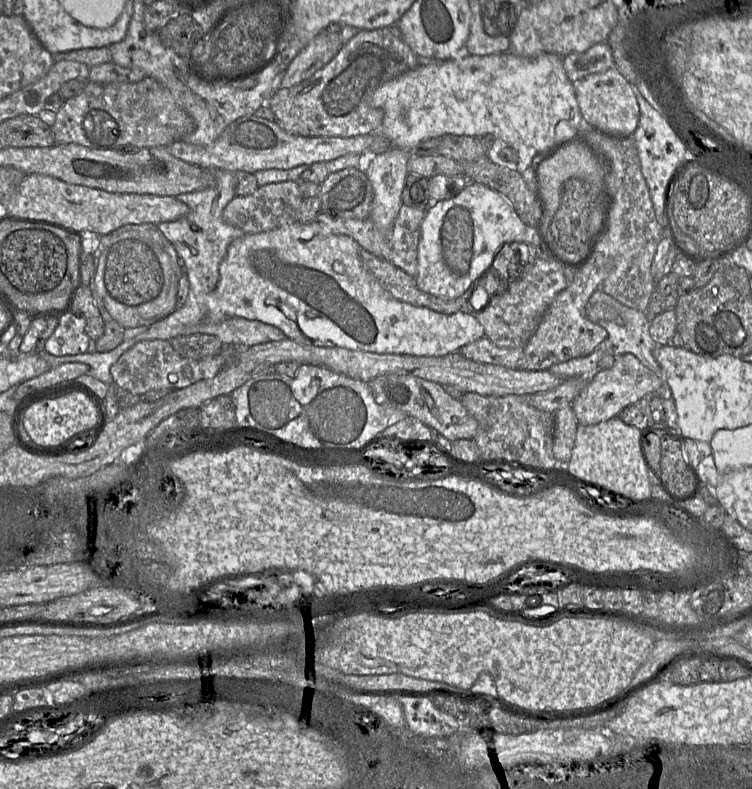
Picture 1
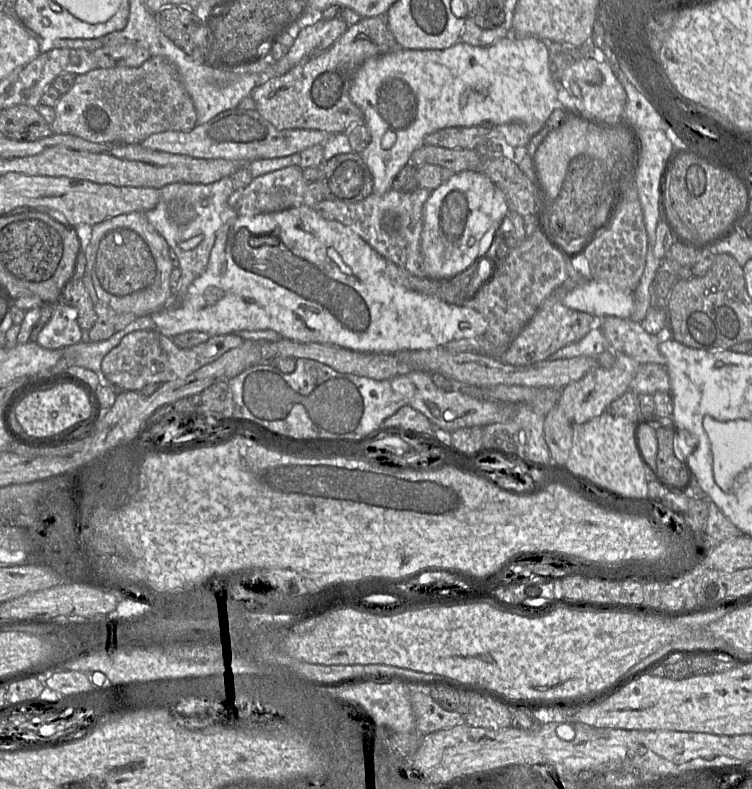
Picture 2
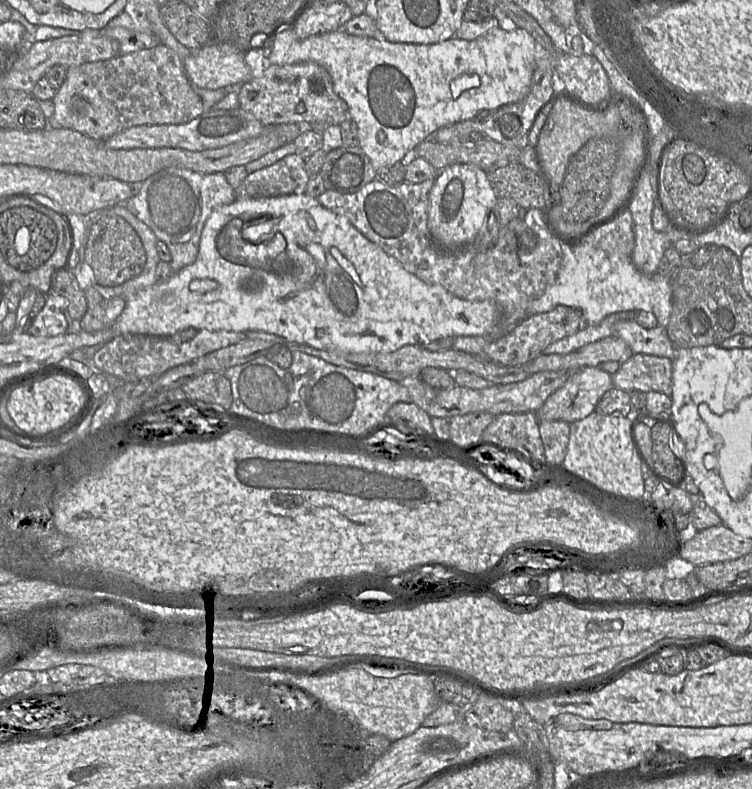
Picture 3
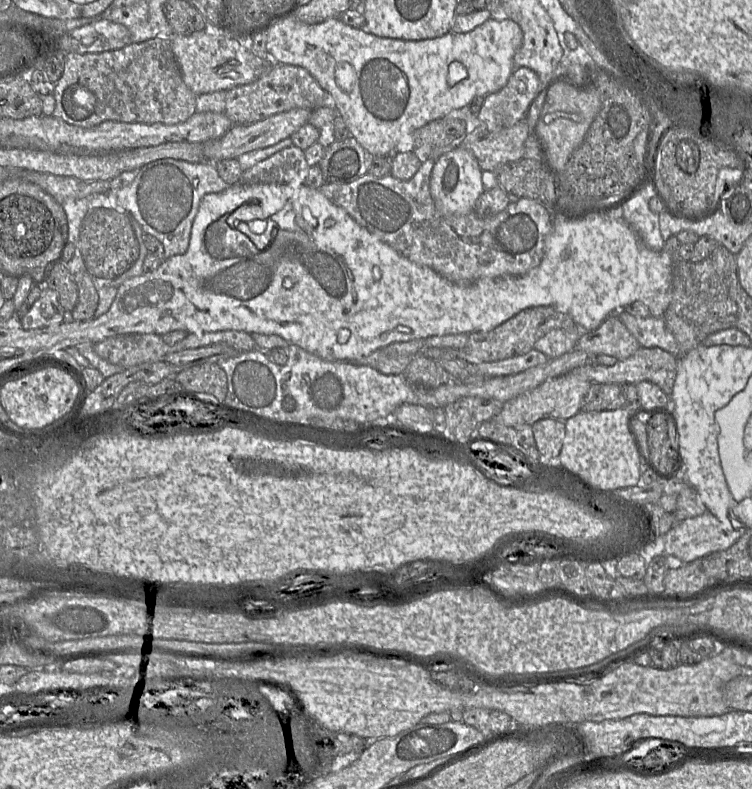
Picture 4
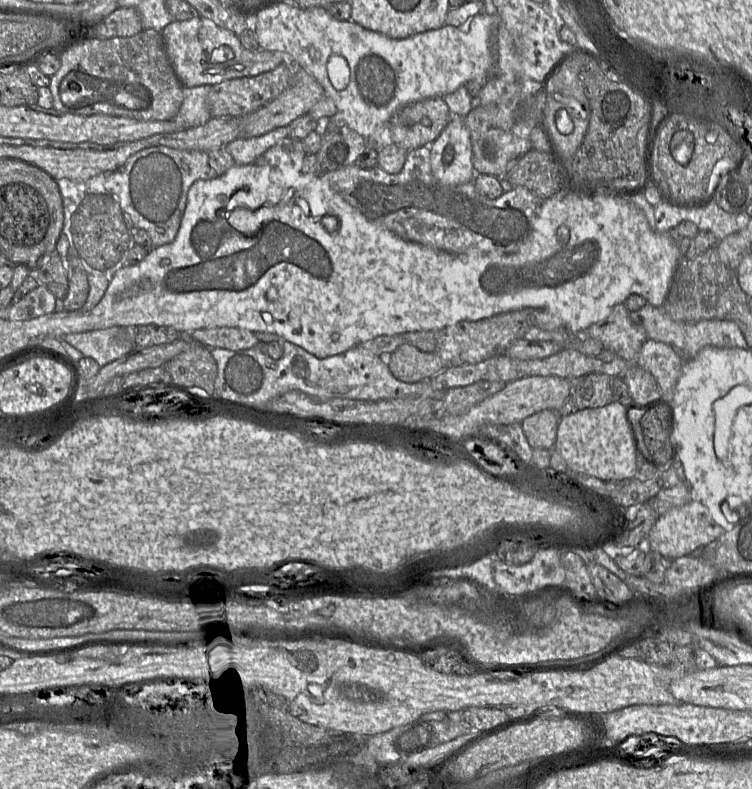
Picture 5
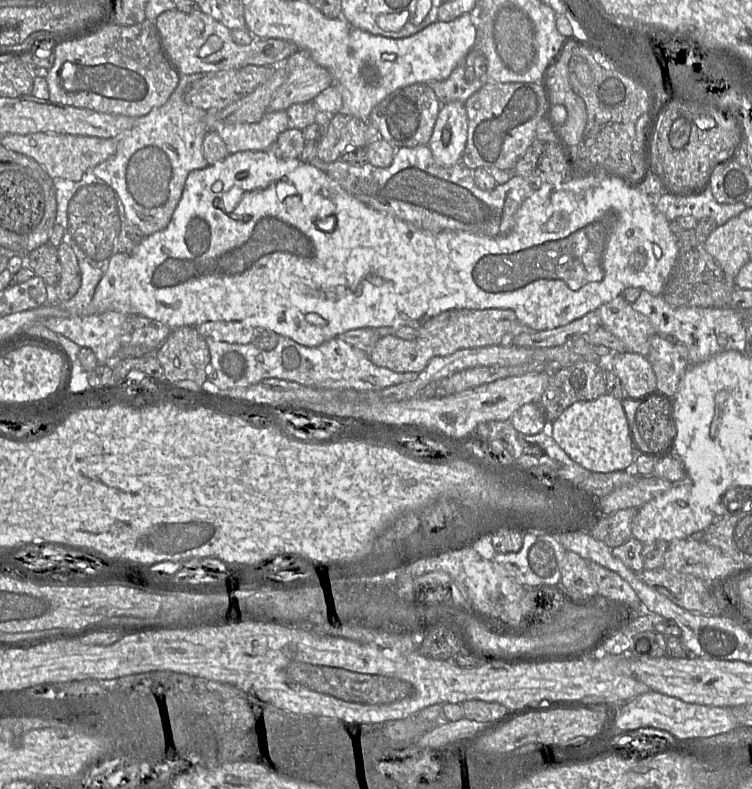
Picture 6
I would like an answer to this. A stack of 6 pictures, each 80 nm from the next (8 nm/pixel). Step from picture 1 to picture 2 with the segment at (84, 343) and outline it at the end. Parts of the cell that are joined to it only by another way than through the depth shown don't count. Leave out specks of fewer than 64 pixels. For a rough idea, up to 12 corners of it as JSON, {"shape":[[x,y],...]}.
{"shape":[[62,302],[37,336],[47,349],[83,340],[78,311]]}

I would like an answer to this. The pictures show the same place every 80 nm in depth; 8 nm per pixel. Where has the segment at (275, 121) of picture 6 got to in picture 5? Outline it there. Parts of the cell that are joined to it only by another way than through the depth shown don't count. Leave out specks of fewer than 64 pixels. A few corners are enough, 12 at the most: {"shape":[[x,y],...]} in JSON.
{"shape":[[287,126],[261,136],[239,137],[225,148],[248,165],[286,137]]}

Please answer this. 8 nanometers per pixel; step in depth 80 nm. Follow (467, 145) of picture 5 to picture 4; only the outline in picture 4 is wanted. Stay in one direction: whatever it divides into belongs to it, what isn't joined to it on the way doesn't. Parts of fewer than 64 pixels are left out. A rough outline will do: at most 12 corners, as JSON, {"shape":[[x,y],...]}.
{"shape":[[457,146],[434,161],[430,191],[446,216],[475,211],[485,191],[475,157]]}

